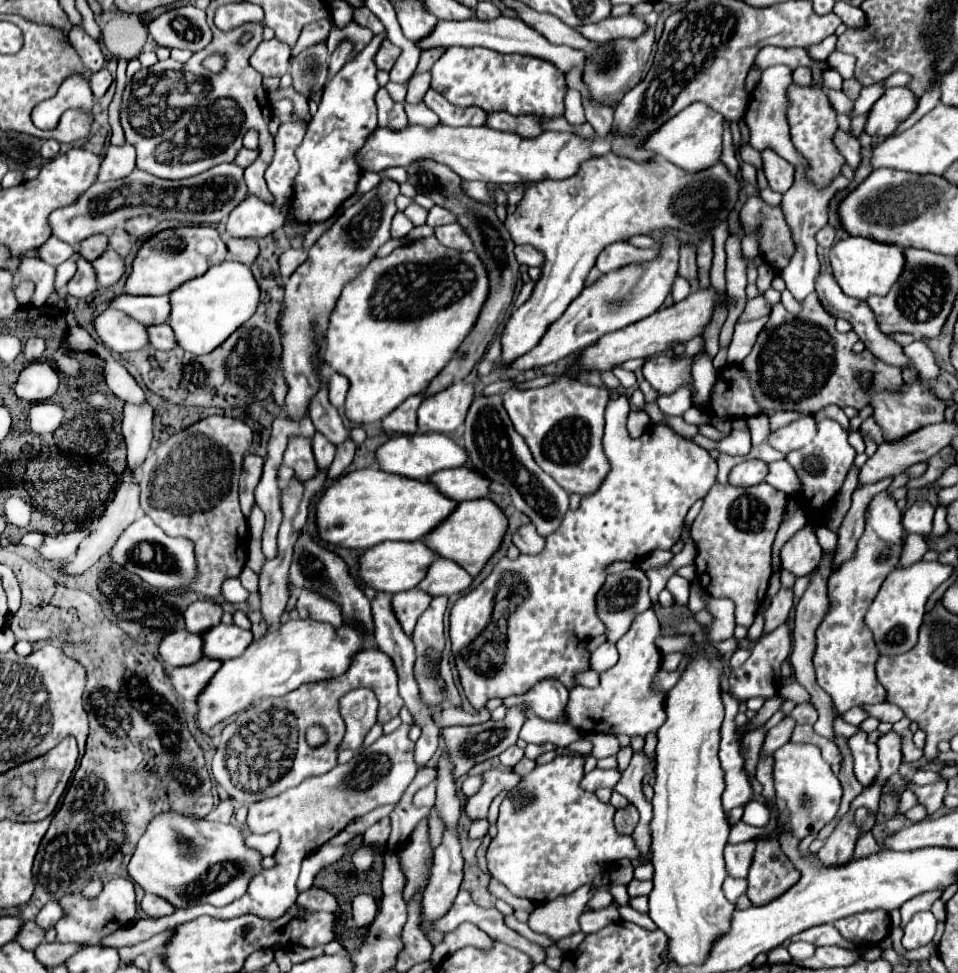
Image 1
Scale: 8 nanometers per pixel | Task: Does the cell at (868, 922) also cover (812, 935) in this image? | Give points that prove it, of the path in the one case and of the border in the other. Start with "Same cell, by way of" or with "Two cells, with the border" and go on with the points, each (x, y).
Two cells, with the border (833, 923), (836, 930), (842, 935), (842, 938), (845, 938), (845, 941), (849, 941), (849, 943), (853, 943), (853, 945), (865, 948), (866, 950)

